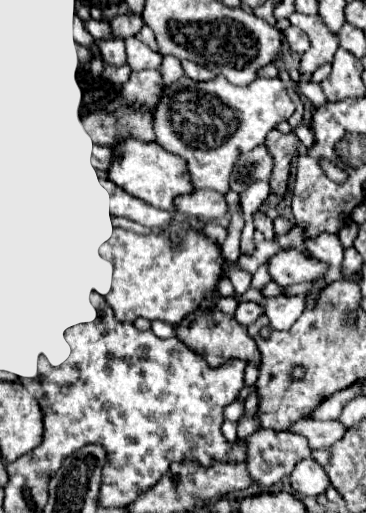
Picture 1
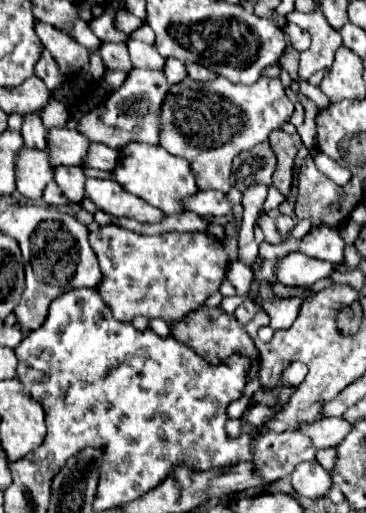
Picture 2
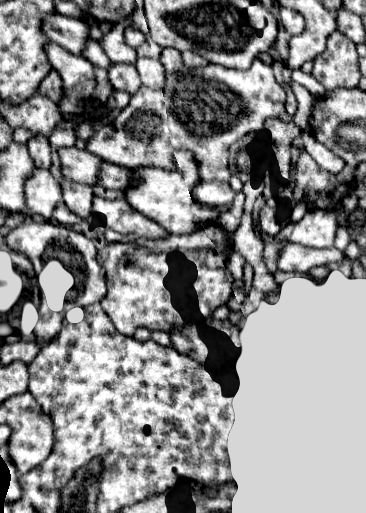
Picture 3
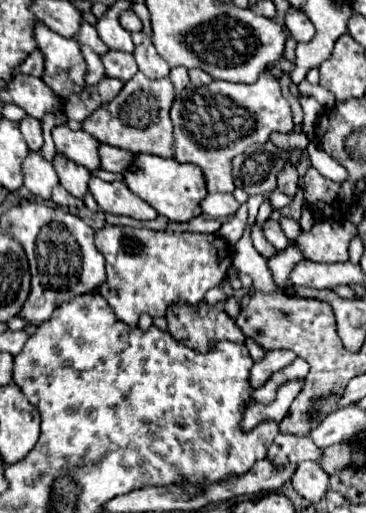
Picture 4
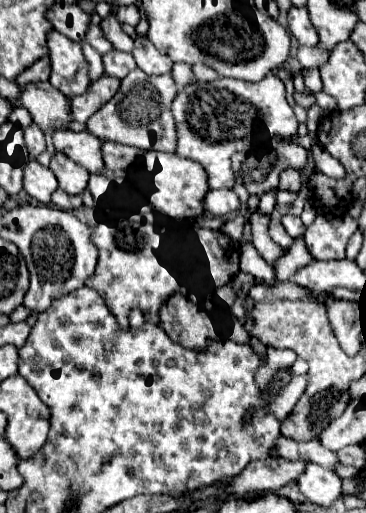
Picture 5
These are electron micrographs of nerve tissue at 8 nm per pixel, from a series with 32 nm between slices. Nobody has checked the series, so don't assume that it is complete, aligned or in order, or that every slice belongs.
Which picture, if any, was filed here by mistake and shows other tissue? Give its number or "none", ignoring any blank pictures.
none

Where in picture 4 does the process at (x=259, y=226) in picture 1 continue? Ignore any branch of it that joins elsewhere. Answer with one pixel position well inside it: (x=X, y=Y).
(x=273, y=234)

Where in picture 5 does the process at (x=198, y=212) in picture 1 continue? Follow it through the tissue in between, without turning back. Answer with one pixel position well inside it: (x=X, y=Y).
(x=220, y=202)

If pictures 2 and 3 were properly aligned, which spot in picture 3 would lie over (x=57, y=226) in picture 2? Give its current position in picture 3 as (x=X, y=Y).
(x=66, y=243)

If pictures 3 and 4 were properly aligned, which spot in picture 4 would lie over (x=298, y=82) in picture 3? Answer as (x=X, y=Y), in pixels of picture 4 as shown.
(x=305, y=91)

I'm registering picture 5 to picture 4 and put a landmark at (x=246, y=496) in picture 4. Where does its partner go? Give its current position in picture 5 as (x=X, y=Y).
(x=237, y=494)

